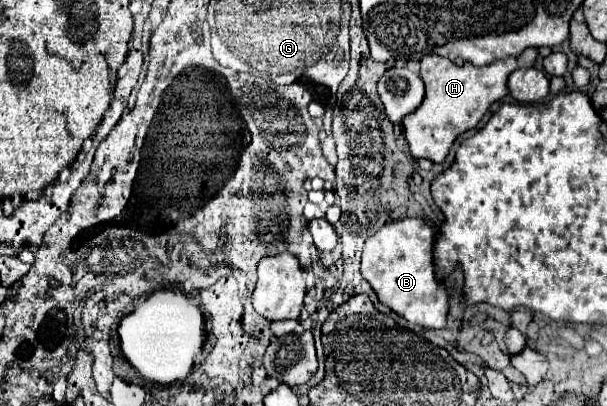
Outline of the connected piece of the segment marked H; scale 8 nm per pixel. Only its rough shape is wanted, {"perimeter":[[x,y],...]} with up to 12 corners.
{"perimeter":[[537,49],[485,67],[427,55],[421,107],[403,119],[415,159],[441,163],[507,95]]}

